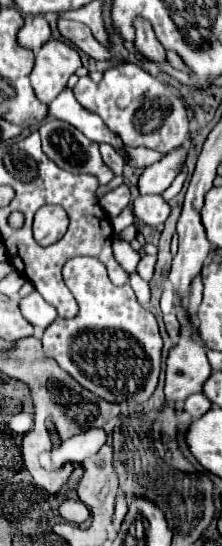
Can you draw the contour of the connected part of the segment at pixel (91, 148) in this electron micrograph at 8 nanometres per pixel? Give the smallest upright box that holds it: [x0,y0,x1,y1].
[39,117,113,185]

